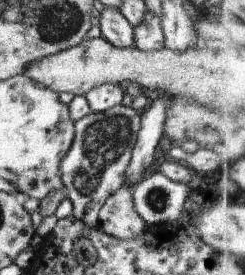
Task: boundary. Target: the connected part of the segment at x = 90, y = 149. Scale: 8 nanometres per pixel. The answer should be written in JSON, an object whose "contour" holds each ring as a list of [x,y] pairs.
{"contour":[[[117,104],[99,113],[89,112],[74,123],[71,145],[60,161],[60,180],[72,205],[72,215],[85,227],[95,228],[103,202],[123,185],[124,169],[140,126],[140,116],[131,106]]]}

